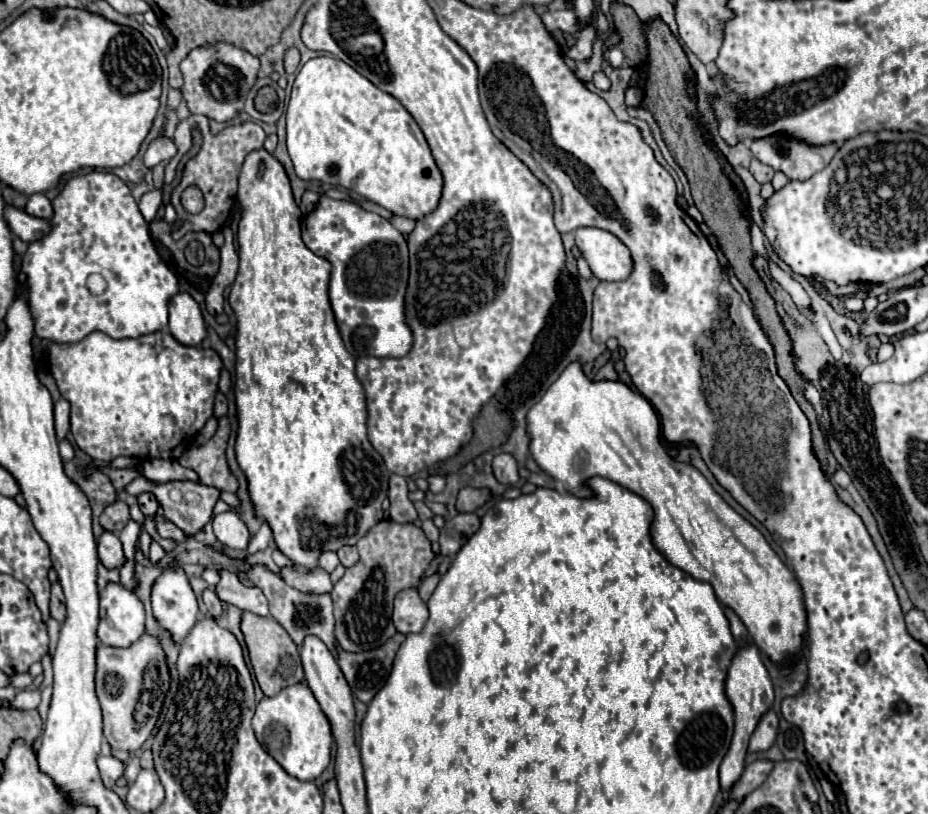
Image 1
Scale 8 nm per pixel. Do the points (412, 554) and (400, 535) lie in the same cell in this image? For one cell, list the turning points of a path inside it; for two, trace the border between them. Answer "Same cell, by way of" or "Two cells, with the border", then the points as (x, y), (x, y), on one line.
Same cell, by way of (408, 543)

